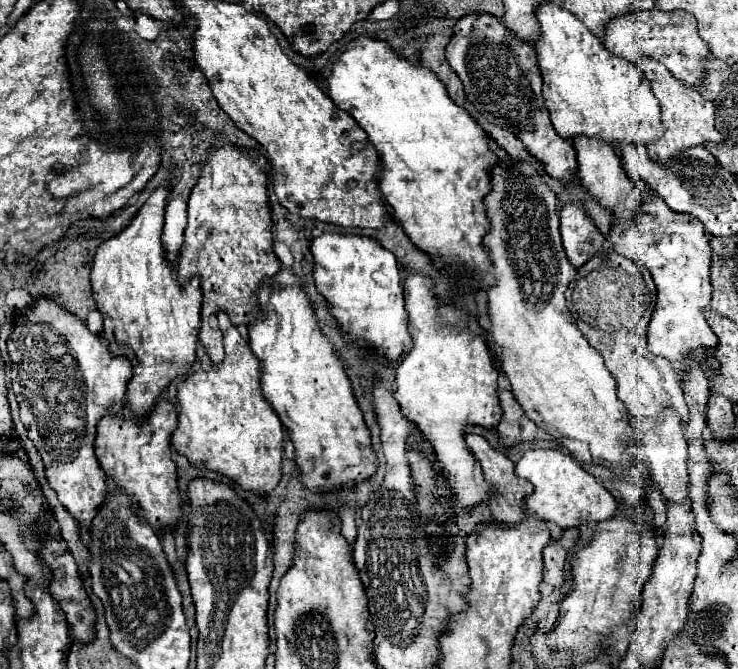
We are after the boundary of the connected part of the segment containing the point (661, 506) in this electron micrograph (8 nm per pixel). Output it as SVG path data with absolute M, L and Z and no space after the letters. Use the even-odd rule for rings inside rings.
M647 481L647 486L649 488L648 495L648 505L654 512L654 521L656 525L662 526L665 524L667 516L666 516L666 503L667 500L661 493L661 491L653 485L652 482Z

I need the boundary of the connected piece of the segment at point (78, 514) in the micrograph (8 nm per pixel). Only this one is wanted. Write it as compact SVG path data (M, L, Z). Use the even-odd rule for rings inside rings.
M39 299L31 307L17 311L7 349L13 361L11 383L21 407L21 421L29 439L43 457L47 481L55 489L59 503L79 521L79 525L91 529L91 521L107 497L107 479L93 451L93 439L97 433L95 427L107 413L121 415L127 383L133 377L133 367L125 357L111 355L103 337L93 335L83 321L73 317L51 299Z

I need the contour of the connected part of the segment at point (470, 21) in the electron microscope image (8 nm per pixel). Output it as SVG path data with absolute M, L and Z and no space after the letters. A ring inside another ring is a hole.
M473 13L455 25L455 37L447 47L447 61L463 81L467 99L481 115L485 115L493 125L499 125L519 137L527 153L545 167L547 175L559 179L565 187L571 187L577 181L575 149L571 143L565 143L551 125L549 111L541 95L543 81L537 65L537 53L529 43L519 41L497 17Z

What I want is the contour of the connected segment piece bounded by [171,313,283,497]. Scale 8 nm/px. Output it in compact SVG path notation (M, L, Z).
M219 313L219 327L225 343L225 361L207 373L197 371L177 387L179 427L171 443L191 465L215 471L239 483L241 489L267 497L283 475L283 425L261 395L261 365L257 357L225 313Z

